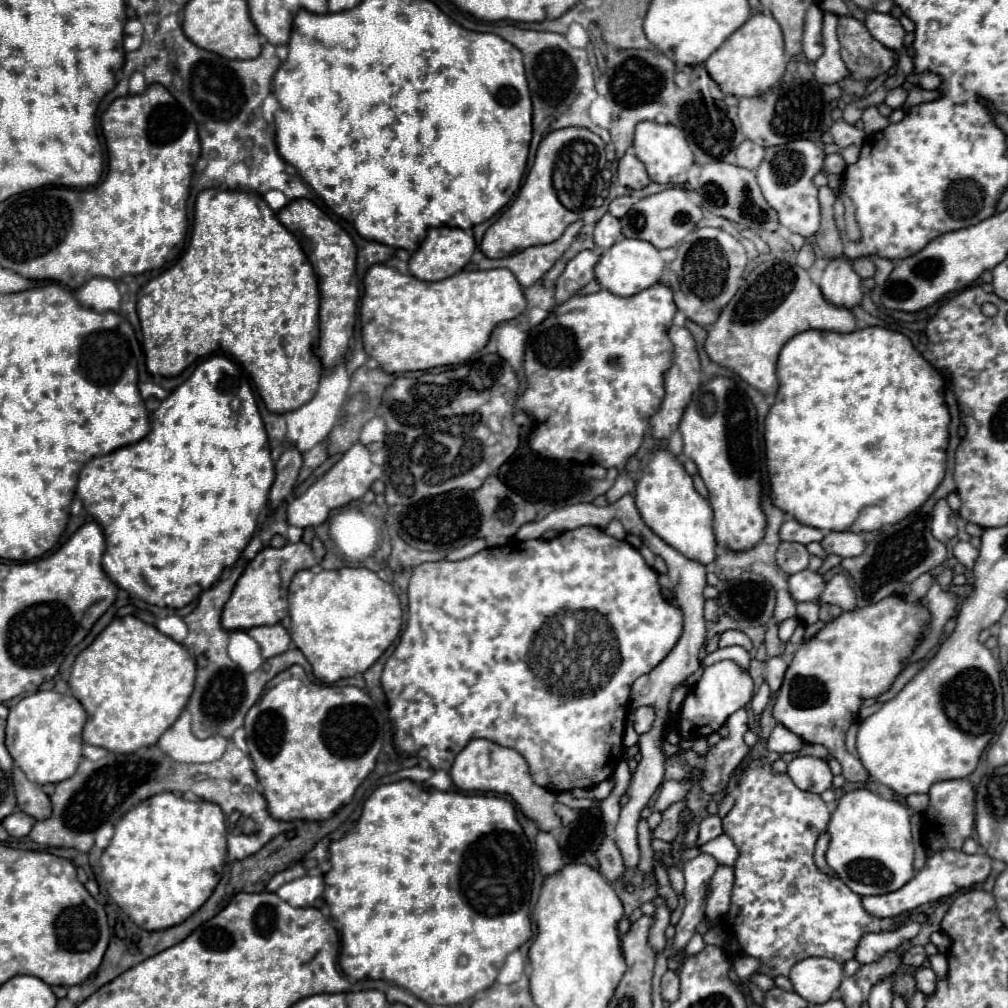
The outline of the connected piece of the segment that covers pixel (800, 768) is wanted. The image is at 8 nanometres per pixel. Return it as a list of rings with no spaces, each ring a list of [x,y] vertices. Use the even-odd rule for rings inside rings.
[[[796,757],[788,763],[788,775],[804,791],[822,793],[832,787],[832,771],[824,759]]]

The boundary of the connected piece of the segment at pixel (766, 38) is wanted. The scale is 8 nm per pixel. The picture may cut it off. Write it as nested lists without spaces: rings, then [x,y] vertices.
[[[756,13],[738,31],[734,31],[720,49],[716,49],[708,57],[704,67],[708,75],[718,83],[724,95],[754,97],[778,83],[786,71],[787,64],[786,39],[782,37],[780,25],[774,21],[772,15]]]

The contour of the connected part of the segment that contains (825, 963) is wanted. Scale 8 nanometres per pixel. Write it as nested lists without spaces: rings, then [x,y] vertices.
[[[808,957],[790,971],[794,991],[810,1005],[826,1003],[842,983],[842,965],[826,957]]]

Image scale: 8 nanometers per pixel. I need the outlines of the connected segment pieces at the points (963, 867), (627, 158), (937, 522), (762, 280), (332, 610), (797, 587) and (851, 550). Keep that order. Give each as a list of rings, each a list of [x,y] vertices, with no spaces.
[[[942,849],[942,851],[928,855],[926,865],[902,889],[886,893],[886,895],[862,897],[862,903],[864,903],[864,909],[874,917],[894,917],[894,915],[900,915],[904,911],[914,911],[916,907],[920,907],[924,903],[932,903],[932,901],[938,901],[942,897],[948,897],[960,889],[968,889],[976,883],[982,883],[982,881],[986,881],[990,869],[992,869],[992,859],[982,855],[982,853],[966,855],[966,853],[956,851],[956,849]]]
[[[628,151],[618,163],[618,181],[628,189],[642,189],[650,183],[644,163],[638,161],[638,157],[632,151]]]
[[[940,499],[934,507],[932,515],[932,533],[938,541],[946,543],[956,535],[956,521],[954,521],[954,511],[948,507],[946,499]]]
[[[764,261],[742,279],[738,293],[722,309],[718,321],[710,325],[704,351],[710,361],[730,369],[762,395],[774,395],[778,391],[776,359],[790,337],[808,329],[852,333],[854,323],[850,309],[834,307],[822,297],[806,269],[786,261]]]
[[[316,565],[298,571],[290,583],[288,603],[292,627],[289,626],[287,631],[291,640],[310,661],[314,675],[328,685],[336,683],[338,679],[364,673],[386,651],[386,647],[394,643],[402,627],[402,609],[398,595],[394,593],[390,583],[382,581],[374,571],[366,567],[344,567],[338,571],[324,571],[320,565]]]
[[[804,569],[800,573],[790,575],[788,585],[790,585],[790,593],[792,593],[792,597],[796,601],[814,601],[814,603],[820,603],[820,593],[824,589],[822,575],[814,573],[810,569]]]
[[[830,531],[822,539],[822,547],[826,553],[834,553],[840,557],[858,557],[862,549],[866,549],[866,543],[862,535],[852,531]]]

